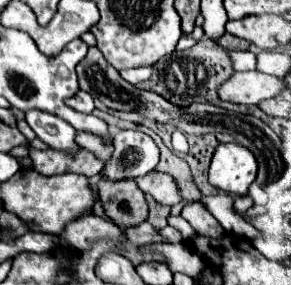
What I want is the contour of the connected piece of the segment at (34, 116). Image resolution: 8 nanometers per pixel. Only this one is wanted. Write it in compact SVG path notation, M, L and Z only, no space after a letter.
M32 109L26 113L26 123L32 127L32 131L44 141L48 143L52 149L60 149L60 151L78 151L78 145L74 141L76 131L72 129L72 125L68 125L64 119L52 115L52 113L44 113L38 109Z

